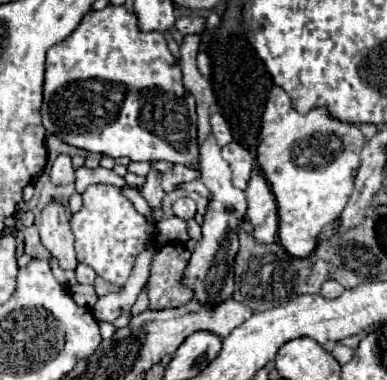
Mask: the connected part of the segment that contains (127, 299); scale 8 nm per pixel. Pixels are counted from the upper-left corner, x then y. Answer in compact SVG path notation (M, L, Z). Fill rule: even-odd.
M149 243L149 247L137 257L133 273L131 273L129 281L125 283L125 287L119 289L117 293L109 293L105 297L99 297L99 301L91 309L93 317L97 321L109 321L109 323L113 323L121 313L125 313L127 309L133 307L139 291L143 289L143 285L149 279L151 259L153 259L153 243Z

